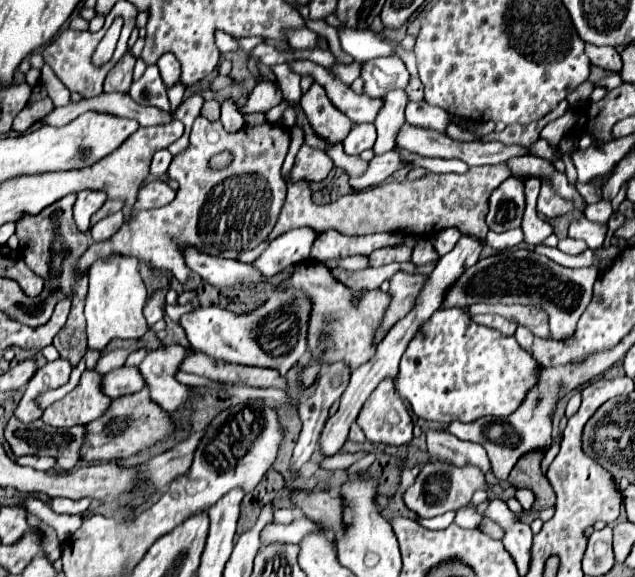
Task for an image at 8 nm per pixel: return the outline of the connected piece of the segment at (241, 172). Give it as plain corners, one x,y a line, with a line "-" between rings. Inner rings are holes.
198,117
192,127
188,153
178,155
168,169
170,179
182,181
176,199
162,209
136,211
114,237
104,243
90,245
80,257
80,263
76,263
78,275
88,273
90,265
98,259
124,255
148,263
152,271
160,271
164,275
172,273
172,277
184,283
190,269
182,259
182,251
178,247
180,241
186,241
208,255
228,259
236,259
244,247
246,251
254,249
268,237
284,205
286,181
282,179
282,163
288,145
290,133
286,127
280,129
270,123
262,123
244,125
236,133
228,133
220,121
-
220,151
230,151
234,153
234,159
240,161
234,161
224,169
212,169
210,159

